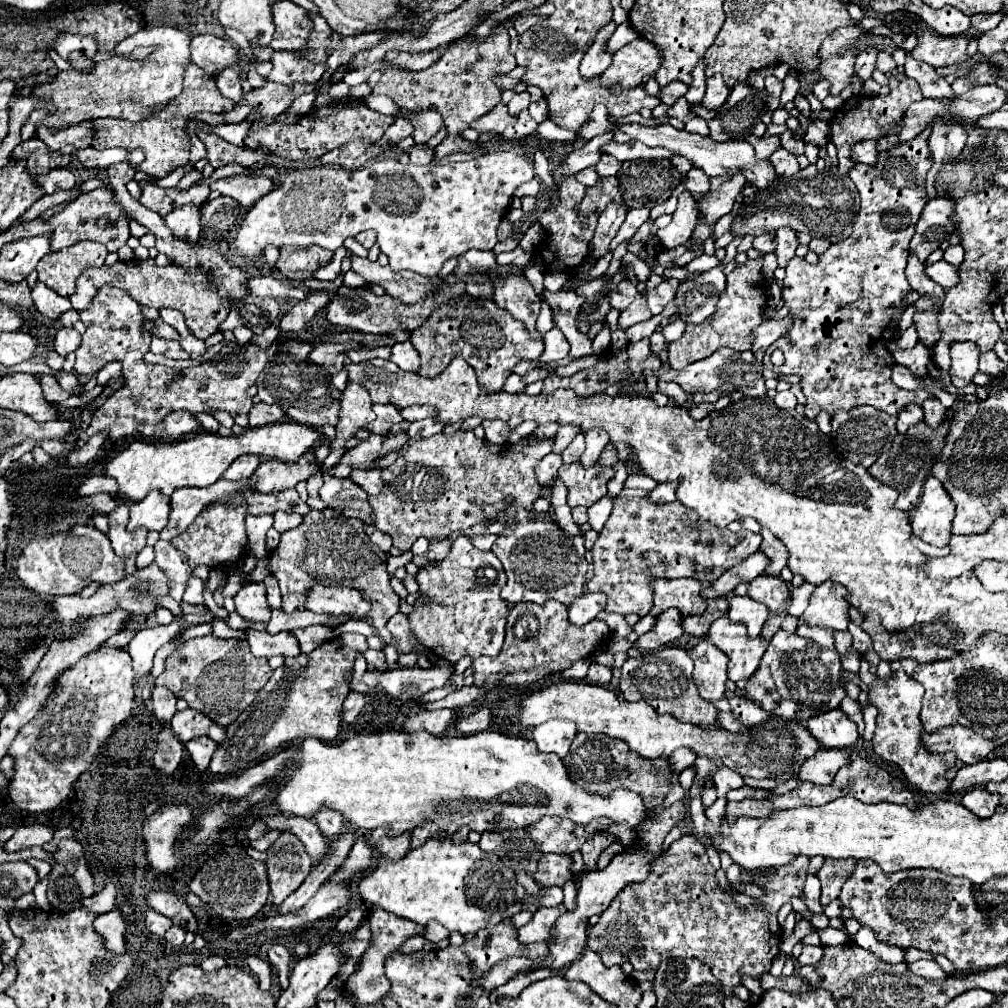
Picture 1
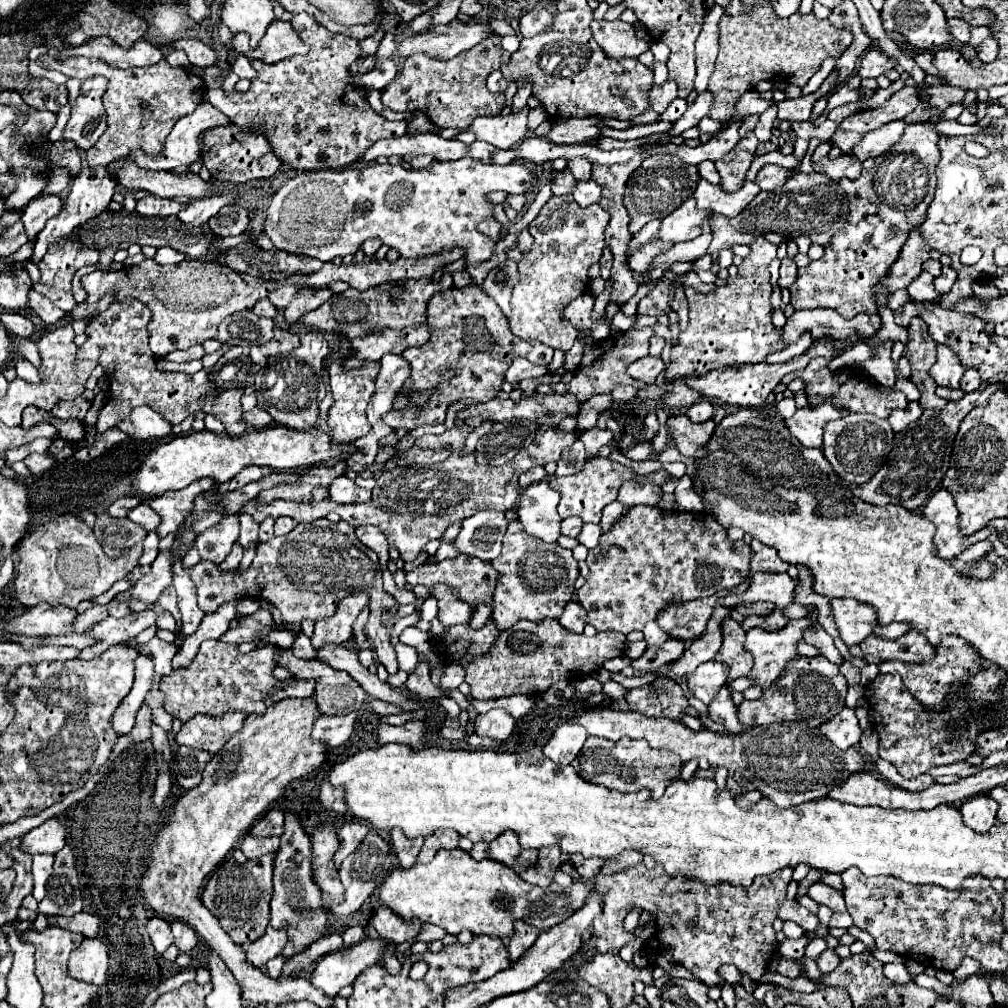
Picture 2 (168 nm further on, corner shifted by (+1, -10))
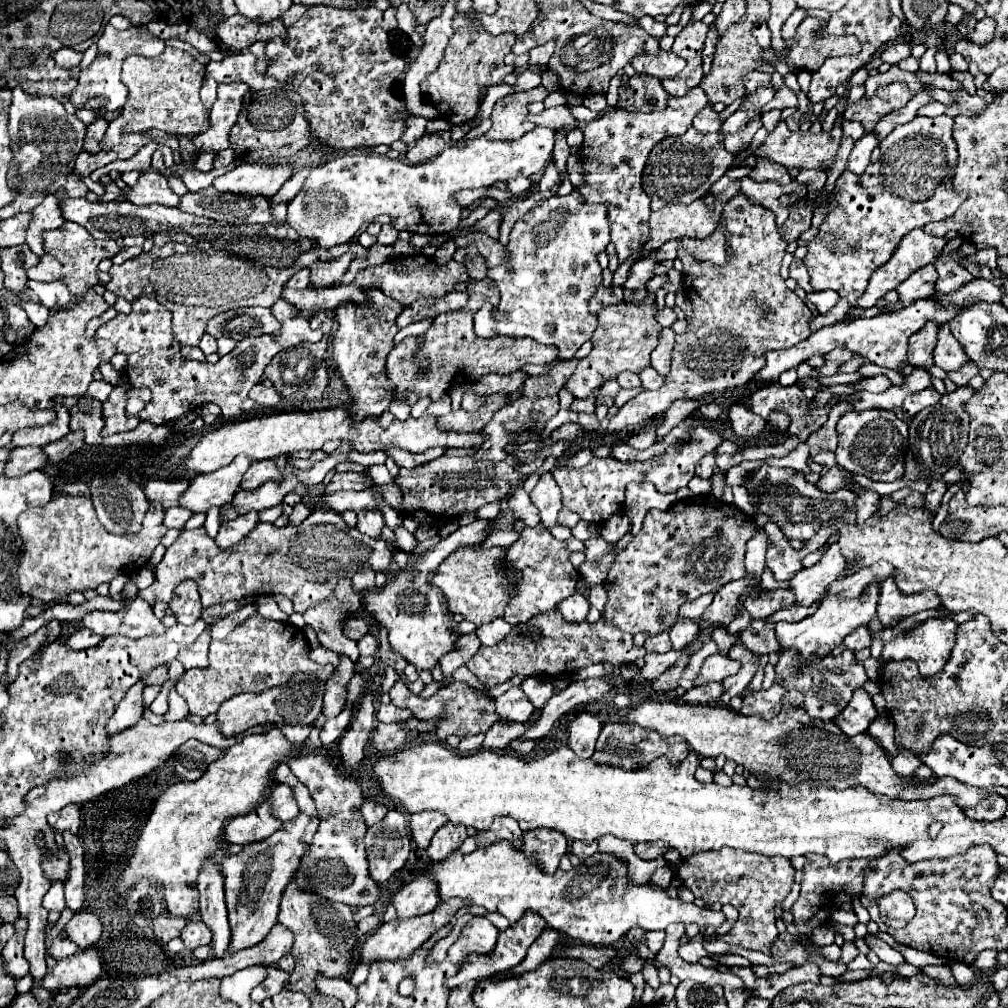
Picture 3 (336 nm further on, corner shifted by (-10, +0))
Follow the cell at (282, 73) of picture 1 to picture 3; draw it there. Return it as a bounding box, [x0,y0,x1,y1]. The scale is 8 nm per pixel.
[267,4,405,149]

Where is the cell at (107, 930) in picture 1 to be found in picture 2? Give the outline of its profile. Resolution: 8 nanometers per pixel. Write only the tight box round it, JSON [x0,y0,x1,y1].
[68,937,110,985]

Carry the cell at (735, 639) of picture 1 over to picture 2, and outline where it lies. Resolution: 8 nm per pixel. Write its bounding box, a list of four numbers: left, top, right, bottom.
[744,619,810,689]

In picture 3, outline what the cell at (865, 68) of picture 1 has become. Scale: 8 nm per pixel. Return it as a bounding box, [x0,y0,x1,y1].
[881,43,911,65]

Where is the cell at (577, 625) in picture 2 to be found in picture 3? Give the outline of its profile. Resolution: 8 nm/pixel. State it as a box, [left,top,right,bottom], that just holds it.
[557,593,589,623]

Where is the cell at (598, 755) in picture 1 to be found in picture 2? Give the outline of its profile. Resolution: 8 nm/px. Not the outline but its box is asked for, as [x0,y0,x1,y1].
[572,737,682,799]

